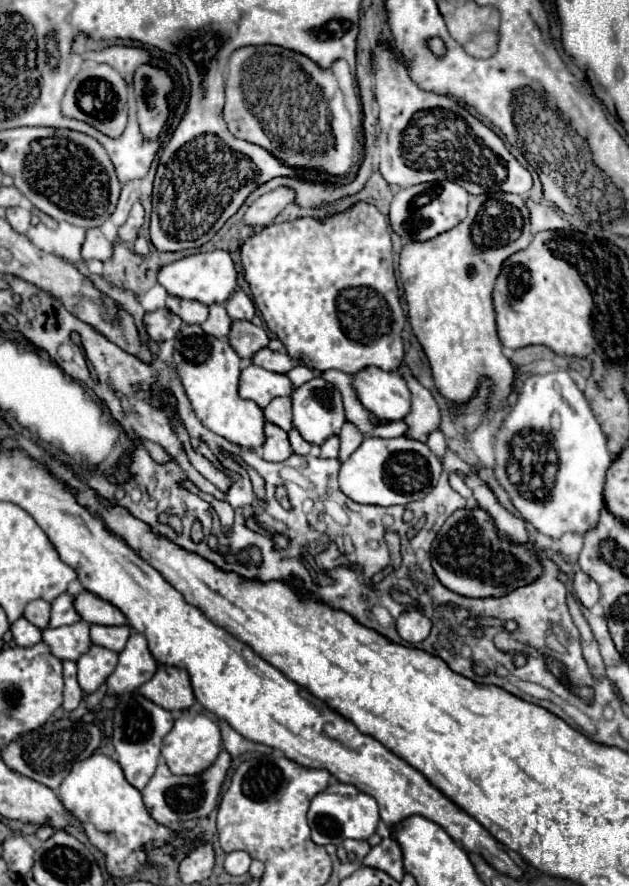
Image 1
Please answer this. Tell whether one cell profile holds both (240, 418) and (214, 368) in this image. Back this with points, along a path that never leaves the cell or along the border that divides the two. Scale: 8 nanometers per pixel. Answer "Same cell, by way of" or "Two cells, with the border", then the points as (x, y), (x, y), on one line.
Same cell, by way of (221, 401)

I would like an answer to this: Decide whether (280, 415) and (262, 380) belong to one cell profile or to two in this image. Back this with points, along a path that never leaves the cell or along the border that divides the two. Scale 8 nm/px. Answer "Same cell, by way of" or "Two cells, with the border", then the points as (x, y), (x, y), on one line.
Two cells, with the border (263, 410), (265, 409), (265, 407), (267, 407), (267, 405), (269, 405), (269, 403), (271, 403), (273, 399), (275, 399), (275, 397), (291, 396)

